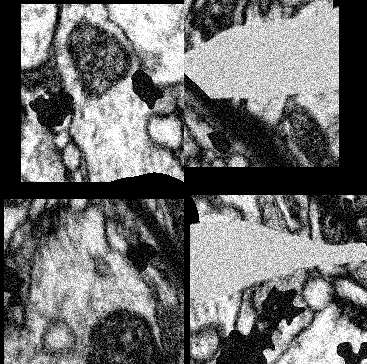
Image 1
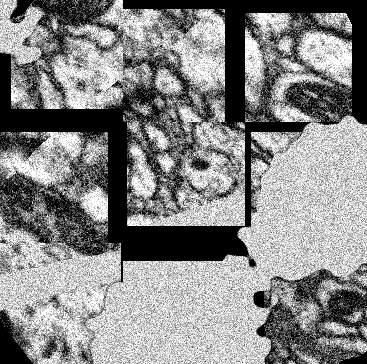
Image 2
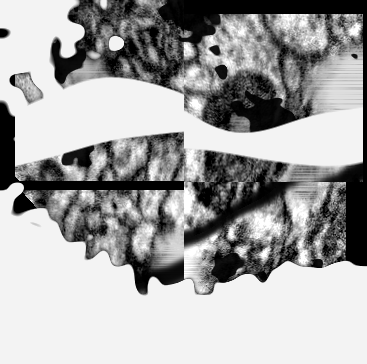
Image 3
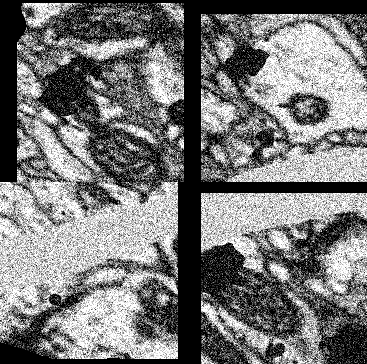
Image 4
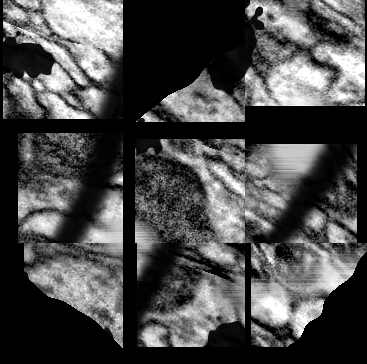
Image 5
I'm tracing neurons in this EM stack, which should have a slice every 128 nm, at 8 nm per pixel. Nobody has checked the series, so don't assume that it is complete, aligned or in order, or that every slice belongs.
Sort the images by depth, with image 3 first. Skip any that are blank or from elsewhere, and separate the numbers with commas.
3, 5, 4, 1, 2

